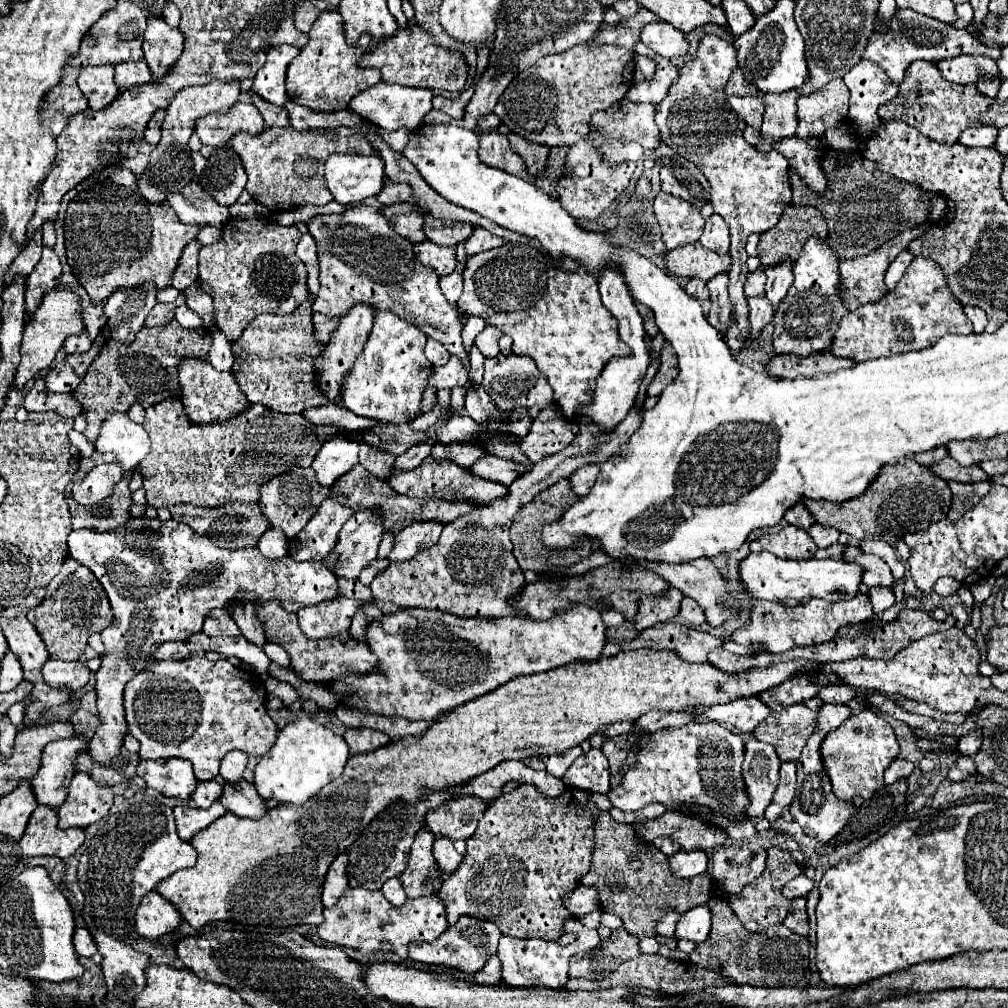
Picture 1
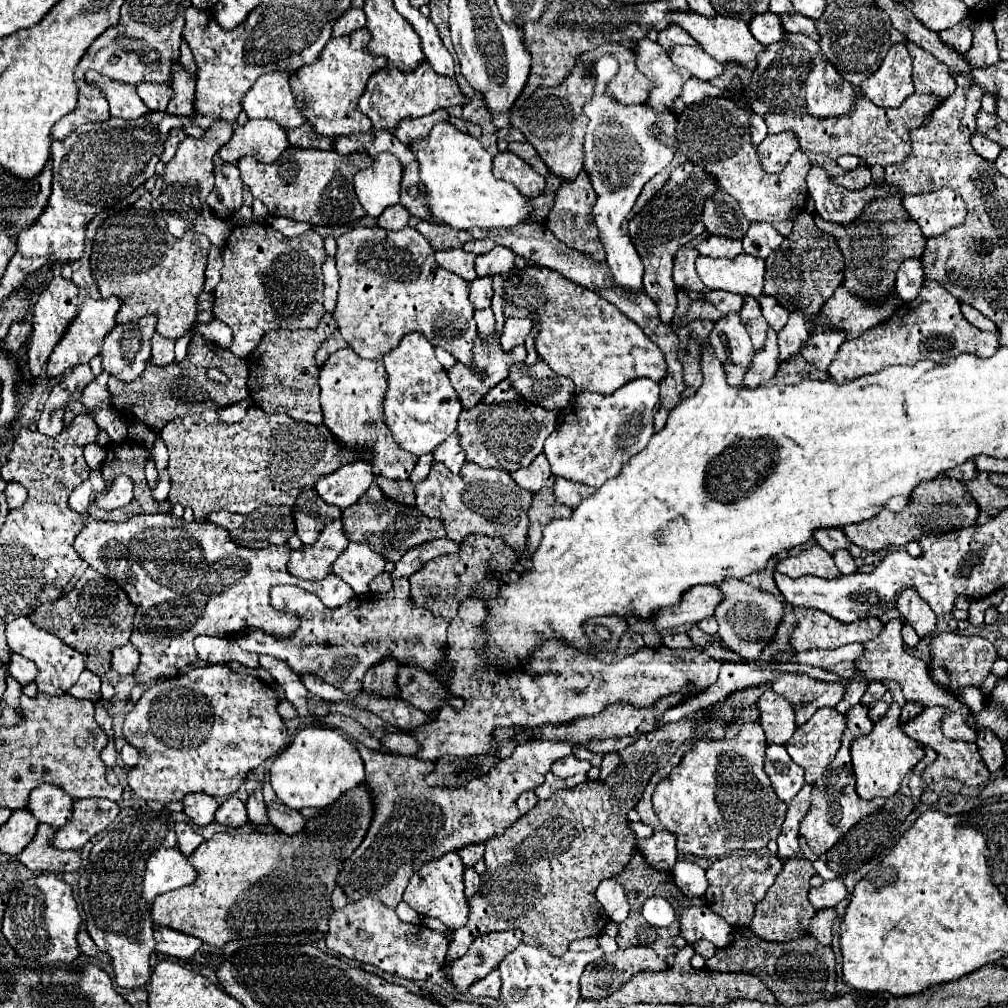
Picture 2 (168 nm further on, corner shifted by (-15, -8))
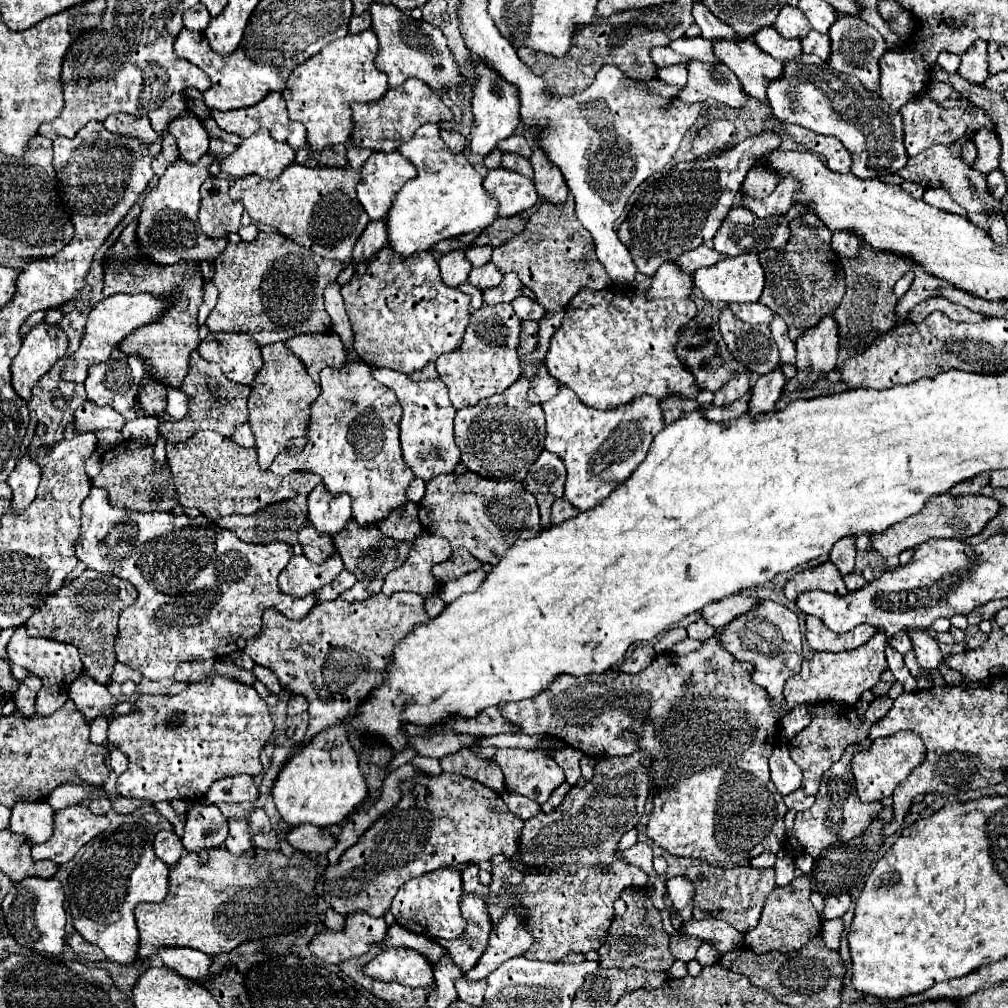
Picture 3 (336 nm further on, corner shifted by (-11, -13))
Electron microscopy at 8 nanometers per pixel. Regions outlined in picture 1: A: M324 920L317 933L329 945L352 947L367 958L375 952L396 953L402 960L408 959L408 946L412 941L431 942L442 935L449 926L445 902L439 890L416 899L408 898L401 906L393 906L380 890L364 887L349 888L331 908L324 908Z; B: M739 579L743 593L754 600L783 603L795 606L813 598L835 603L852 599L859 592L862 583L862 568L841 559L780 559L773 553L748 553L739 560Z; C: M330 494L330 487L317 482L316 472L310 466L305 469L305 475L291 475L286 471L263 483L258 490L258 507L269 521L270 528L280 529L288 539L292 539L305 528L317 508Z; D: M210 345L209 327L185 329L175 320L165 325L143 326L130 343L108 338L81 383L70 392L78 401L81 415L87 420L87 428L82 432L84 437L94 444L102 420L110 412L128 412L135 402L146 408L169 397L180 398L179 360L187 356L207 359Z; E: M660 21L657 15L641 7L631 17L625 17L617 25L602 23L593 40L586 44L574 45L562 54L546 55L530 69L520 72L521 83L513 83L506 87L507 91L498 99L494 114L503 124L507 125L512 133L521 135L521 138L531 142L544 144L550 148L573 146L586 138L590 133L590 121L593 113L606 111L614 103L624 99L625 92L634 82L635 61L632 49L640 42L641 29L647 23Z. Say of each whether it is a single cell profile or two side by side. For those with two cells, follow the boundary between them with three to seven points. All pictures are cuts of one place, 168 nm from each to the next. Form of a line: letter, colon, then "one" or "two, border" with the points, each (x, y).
A: one
B: one
C: one
D: one
E: two, border (590, 43), (594, 45), (613, 44), (631, 50)

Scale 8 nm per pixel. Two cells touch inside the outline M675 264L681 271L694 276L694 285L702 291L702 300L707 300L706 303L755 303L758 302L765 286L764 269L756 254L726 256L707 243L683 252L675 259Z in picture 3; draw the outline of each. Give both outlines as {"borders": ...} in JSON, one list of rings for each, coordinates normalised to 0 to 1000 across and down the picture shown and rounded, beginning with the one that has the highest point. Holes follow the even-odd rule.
{"borders":[[[[701,241],[678,250],[670,257],[670,262],[676,269],[688,273],[692,266],[708,264],[714,257],[717,257],[717,251],[708,248],[708,245]]],[[[734,252],[729,255],[717,253],[708,264],[692,266],[688,271],[688,283],[696,290],[696,298],[704,300],[749,301],[759,284],[759,271],[750,252]]]]}

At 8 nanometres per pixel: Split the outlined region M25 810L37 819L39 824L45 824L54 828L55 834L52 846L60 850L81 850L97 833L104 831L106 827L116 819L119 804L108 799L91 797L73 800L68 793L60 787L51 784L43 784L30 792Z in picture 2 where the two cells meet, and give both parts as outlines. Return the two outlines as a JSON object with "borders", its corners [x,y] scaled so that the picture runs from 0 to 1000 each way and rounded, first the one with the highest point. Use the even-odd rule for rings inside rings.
{"borders":[[[[43,778],[30,786],[25,804],[37,813],[39,817],[54,821],[63,820],[71,812],[72,793],[60,781]]],[[[90,791],[72,794],[71,812],[55,823],[52,839],[60,843],[80,843],[96,826],[115,813],[118,798],[107,793]]]]}

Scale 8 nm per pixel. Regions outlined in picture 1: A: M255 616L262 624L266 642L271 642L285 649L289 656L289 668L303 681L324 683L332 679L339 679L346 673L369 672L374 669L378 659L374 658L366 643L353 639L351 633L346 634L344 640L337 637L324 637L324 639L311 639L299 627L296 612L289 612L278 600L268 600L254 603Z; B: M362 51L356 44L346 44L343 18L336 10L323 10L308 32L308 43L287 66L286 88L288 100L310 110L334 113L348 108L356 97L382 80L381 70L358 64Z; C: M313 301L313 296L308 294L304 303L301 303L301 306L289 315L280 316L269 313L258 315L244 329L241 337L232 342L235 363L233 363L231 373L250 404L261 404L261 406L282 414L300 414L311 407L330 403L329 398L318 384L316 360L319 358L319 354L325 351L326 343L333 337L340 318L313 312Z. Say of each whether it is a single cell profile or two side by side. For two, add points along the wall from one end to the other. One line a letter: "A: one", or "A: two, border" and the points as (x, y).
A: one
B: one
C: two, border (313, 312), (312, 323), (315, 335), (325, 343)

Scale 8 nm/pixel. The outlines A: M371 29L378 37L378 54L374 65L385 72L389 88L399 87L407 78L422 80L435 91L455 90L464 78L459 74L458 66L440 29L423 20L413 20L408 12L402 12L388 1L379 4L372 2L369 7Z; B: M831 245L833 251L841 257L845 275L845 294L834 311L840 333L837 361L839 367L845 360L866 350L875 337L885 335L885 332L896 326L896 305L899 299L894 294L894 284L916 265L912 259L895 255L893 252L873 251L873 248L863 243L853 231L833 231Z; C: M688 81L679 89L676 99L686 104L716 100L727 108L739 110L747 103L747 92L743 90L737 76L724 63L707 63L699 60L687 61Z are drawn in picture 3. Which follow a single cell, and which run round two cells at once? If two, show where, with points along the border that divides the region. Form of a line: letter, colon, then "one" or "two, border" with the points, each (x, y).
A: one
B: two, border (861, 241), (854, 256), (841, 257)
C: one

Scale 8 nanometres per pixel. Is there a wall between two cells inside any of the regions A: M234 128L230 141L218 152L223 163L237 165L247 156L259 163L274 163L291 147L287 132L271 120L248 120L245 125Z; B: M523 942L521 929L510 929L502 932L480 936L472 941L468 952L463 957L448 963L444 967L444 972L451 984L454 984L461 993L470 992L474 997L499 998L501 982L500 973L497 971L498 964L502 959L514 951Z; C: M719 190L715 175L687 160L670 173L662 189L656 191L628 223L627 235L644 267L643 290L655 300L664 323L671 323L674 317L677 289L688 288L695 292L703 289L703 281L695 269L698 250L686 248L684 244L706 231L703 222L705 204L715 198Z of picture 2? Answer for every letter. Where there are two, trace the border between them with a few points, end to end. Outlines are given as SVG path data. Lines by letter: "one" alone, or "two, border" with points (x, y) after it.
A: one
B: two, border (496, 969), (494, 968), (478, 978), (467, 989), (468, 991)
C: two, border (683, 246), (673, 254), (672, 279), (677, 288)

